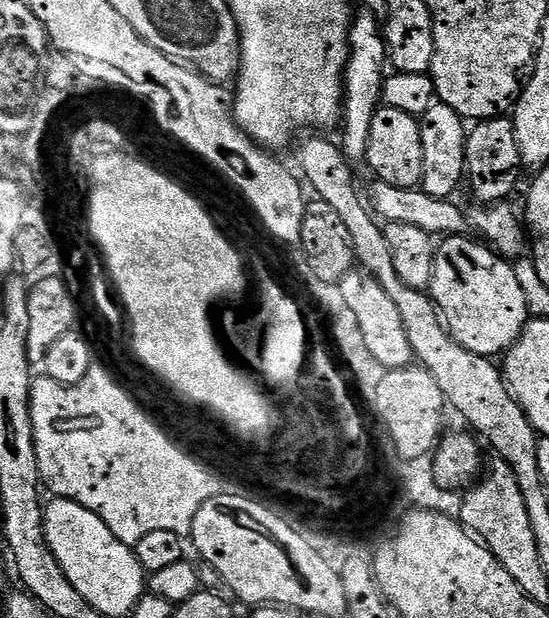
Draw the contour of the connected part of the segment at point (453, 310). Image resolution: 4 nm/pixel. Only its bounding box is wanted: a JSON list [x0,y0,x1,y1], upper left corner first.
[430,235,530,356]

